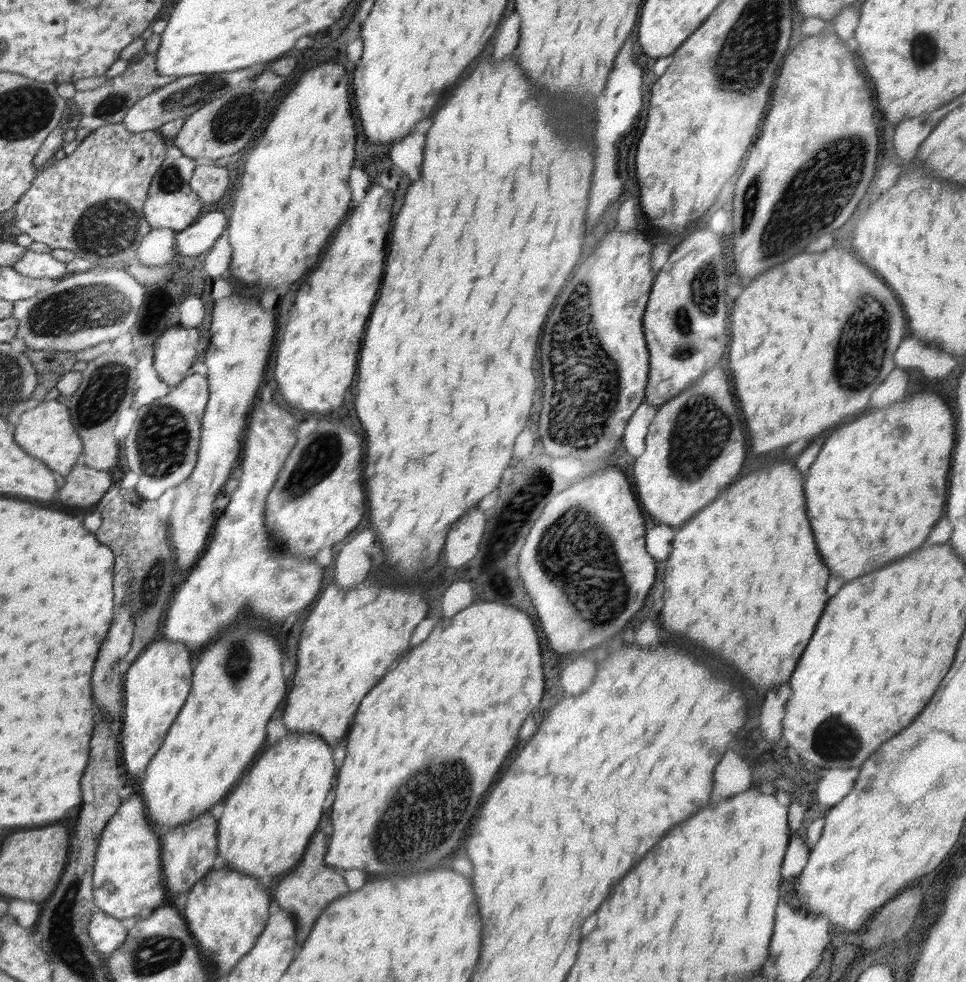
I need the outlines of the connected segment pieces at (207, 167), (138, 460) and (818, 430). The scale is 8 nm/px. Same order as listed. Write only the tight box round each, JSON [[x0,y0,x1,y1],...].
[[189,161,230,205],[124,374,209,500],[728,248,904,456]]

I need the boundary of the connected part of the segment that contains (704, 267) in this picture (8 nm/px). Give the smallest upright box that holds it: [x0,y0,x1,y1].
[643,228,728,407]

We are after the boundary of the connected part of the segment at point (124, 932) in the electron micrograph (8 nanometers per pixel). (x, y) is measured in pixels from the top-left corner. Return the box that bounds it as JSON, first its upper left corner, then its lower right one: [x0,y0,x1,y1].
[90,910,129,956]

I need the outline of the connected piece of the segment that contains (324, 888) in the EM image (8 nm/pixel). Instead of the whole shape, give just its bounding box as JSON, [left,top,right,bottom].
[275,828,350,948]

